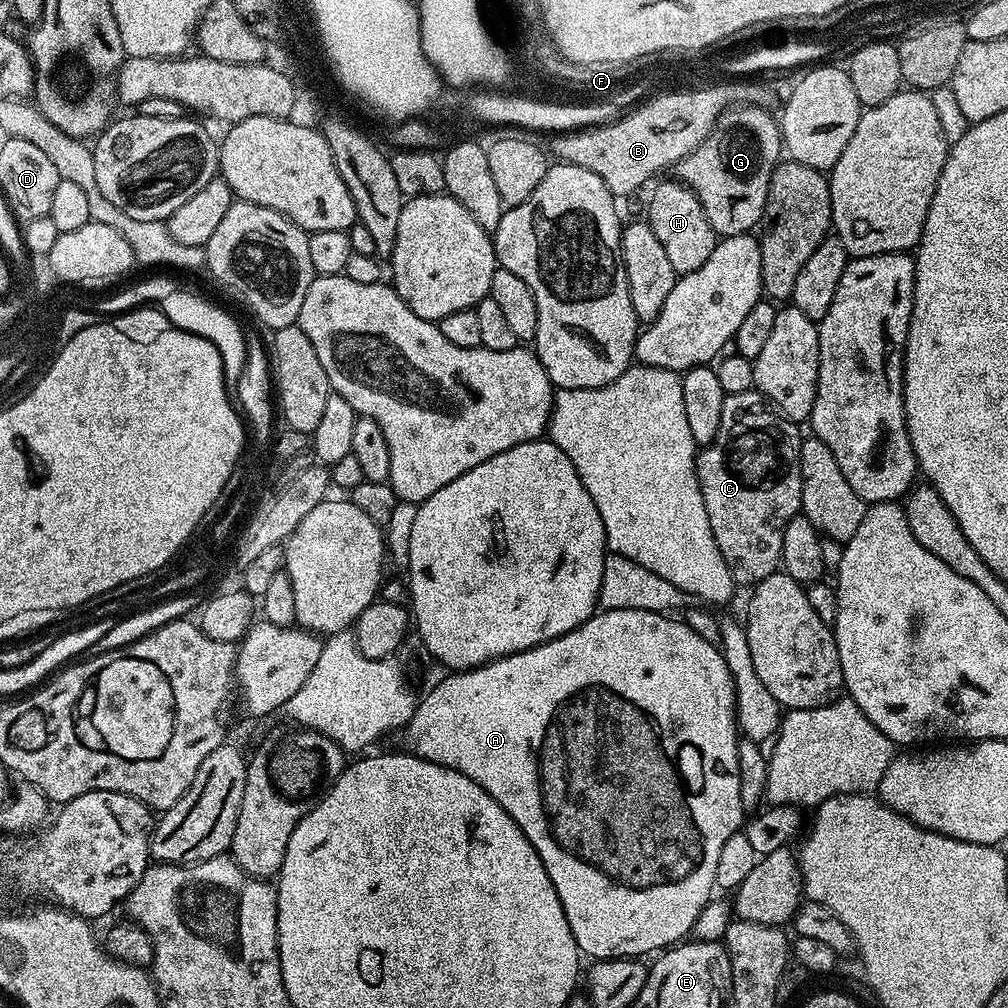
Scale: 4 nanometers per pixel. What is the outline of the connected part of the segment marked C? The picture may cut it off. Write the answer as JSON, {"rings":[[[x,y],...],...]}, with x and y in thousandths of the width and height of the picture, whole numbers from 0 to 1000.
{"rings":[[[752,388],[721,391],[716,403],[716,419],[705,440],[693,445],[690,453],[690,473],[708,526],[708,538],[716,546],[716,554],[726,570],[727,580],[749,581],[764,573],[775,563],[776,530],[784,514],[795,511],[796,466],[794,438],[796,430],[791,422],[774,412]]]}

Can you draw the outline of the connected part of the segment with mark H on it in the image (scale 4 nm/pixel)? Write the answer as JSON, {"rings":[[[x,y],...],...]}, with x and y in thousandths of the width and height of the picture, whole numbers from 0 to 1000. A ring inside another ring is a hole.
{"rings":[[[664,177],[660,183],[655,183],[647,190],[643,198],[641,217],[645,228],[653,235],[653,240],[665,255],[665,264],[669,264],[672,272],[688,270],[708,252],[708,244],[712,237],[710,229],[704,224],[700,212],[696,208],[696,200],[680,183]]]}

